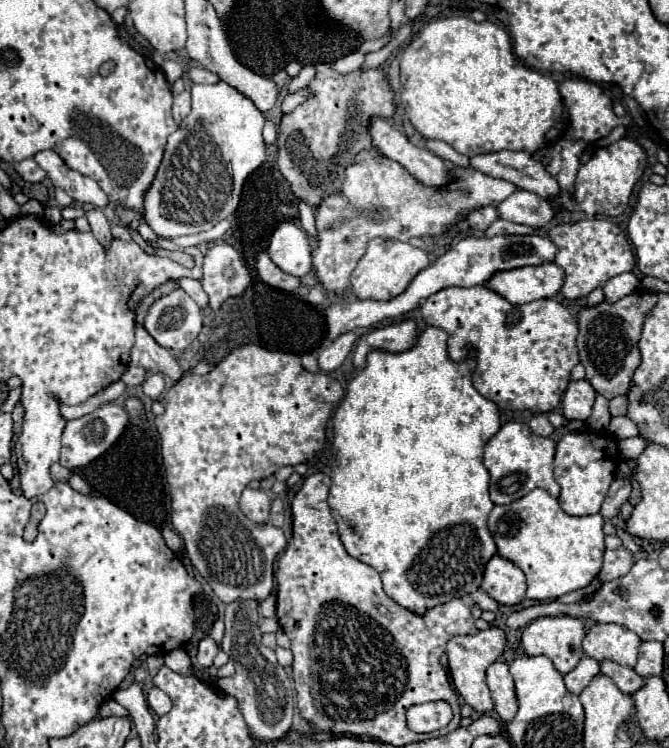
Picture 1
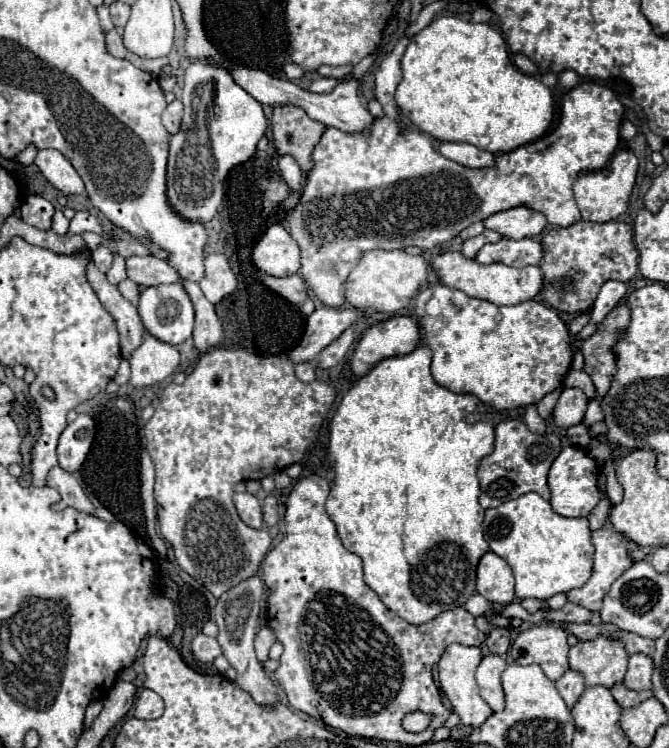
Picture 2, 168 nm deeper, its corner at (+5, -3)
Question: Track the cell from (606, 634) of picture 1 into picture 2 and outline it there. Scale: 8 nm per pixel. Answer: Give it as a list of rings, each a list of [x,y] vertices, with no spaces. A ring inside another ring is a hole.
[[[600,635],[594,641],[576,643],[568,653],[568,665],[584,677],[586,687],[602,685],[610,689],[616,683],[622,683],[628,655],[620,641]]]

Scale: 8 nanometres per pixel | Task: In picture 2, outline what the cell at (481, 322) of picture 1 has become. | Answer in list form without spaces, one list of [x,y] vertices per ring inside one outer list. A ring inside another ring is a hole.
[[[430,285],[416,297],[416,317],[432,351],[434,381],[448,391],[474,395],[494,409],[534,405],[570,371],[574,351],[568,329],[558,313],[540,301],[498,307],[446,285]]]

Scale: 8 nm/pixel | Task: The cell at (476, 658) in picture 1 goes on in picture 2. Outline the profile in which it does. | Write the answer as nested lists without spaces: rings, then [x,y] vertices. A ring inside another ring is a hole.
[[[450,645],[442,653],[438,661],[438,681],[440,689],[444,691],[446,699],[452,703],[452,711],[460,717],[460,727],[480,727],[490,715],[490,705],[480,697],[478,685],[474,681],[474,671],[482,659],[482,651],[478,647],[466,647],[466,645]]]

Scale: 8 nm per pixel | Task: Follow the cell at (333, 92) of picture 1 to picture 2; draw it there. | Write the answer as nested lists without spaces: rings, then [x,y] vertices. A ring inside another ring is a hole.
[[[278,105],[272,113],[272,141],[274,149],[292,155],[304,173],[312,167],[312,149],[318,143],[326,125],[310,119],[296,105]]]

